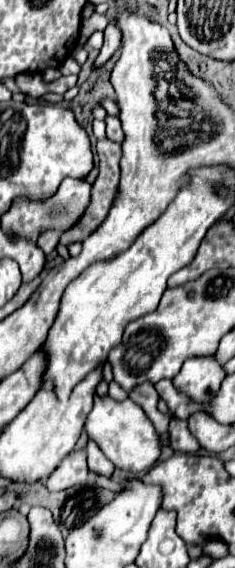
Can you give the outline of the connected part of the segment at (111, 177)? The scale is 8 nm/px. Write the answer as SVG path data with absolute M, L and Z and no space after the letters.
M110 139L96 143L98 157L100 157L100 173L92 185L92 203L86 209L82 221L74 225L74 229L62 233L60 245L68 247L76 241L84 241L94 229L102 225L106 215L110 213L114 199L118 195L120 187L120 159L122 159L122 147Z

